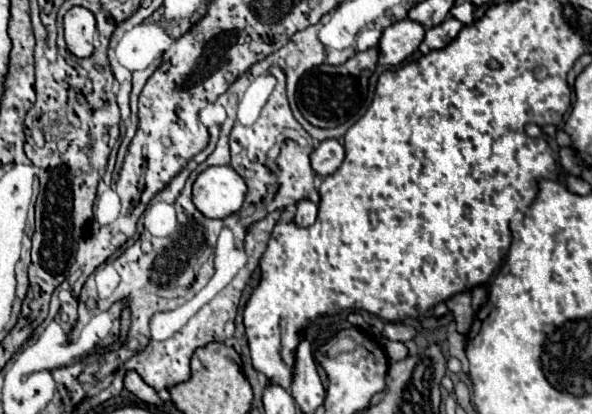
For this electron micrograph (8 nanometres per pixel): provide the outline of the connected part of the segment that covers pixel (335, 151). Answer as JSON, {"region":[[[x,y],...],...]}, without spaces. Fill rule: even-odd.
{"region":[[[337,139],[321,141],[321,145],[311,153],[311,167],[317,175],[325,177],[339,169],[345,159],[345,147]]]}

